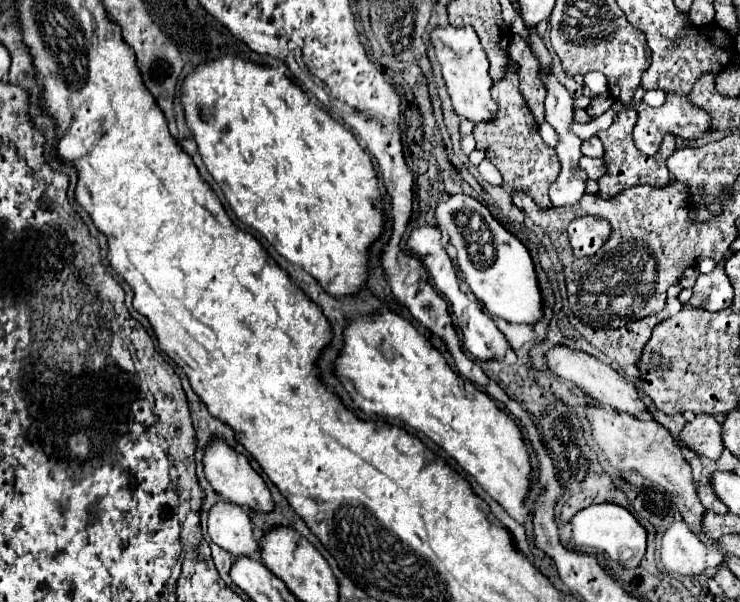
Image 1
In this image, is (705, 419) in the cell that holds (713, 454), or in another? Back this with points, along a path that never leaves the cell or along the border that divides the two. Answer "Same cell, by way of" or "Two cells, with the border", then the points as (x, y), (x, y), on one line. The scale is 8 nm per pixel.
Same cell, by way of (714, 439)

